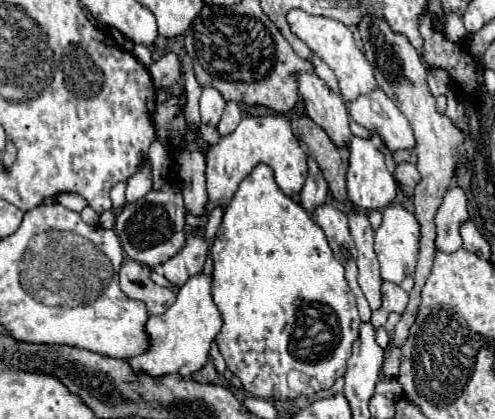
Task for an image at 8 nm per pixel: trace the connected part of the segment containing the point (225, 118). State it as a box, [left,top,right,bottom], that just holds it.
[217,102,243,136]

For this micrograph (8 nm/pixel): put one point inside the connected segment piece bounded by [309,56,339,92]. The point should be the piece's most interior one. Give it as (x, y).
(321, 70)

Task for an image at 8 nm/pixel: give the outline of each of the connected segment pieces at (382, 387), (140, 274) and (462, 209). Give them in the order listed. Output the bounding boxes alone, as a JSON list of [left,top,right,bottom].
[[375,380,403,398],[121,260,175,314],[435,186,469,252]]

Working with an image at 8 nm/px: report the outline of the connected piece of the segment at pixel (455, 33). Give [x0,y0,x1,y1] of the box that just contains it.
[445,12,467,42]

